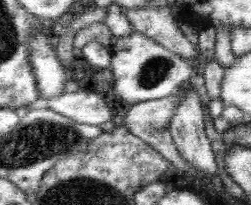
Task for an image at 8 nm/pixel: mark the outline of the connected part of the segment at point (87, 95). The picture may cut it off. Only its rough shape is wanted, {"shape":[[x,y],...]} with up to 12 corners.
{"shape":[[91,90],[65,92],[45,101],[81,124],[101,126],[113,118]]}

